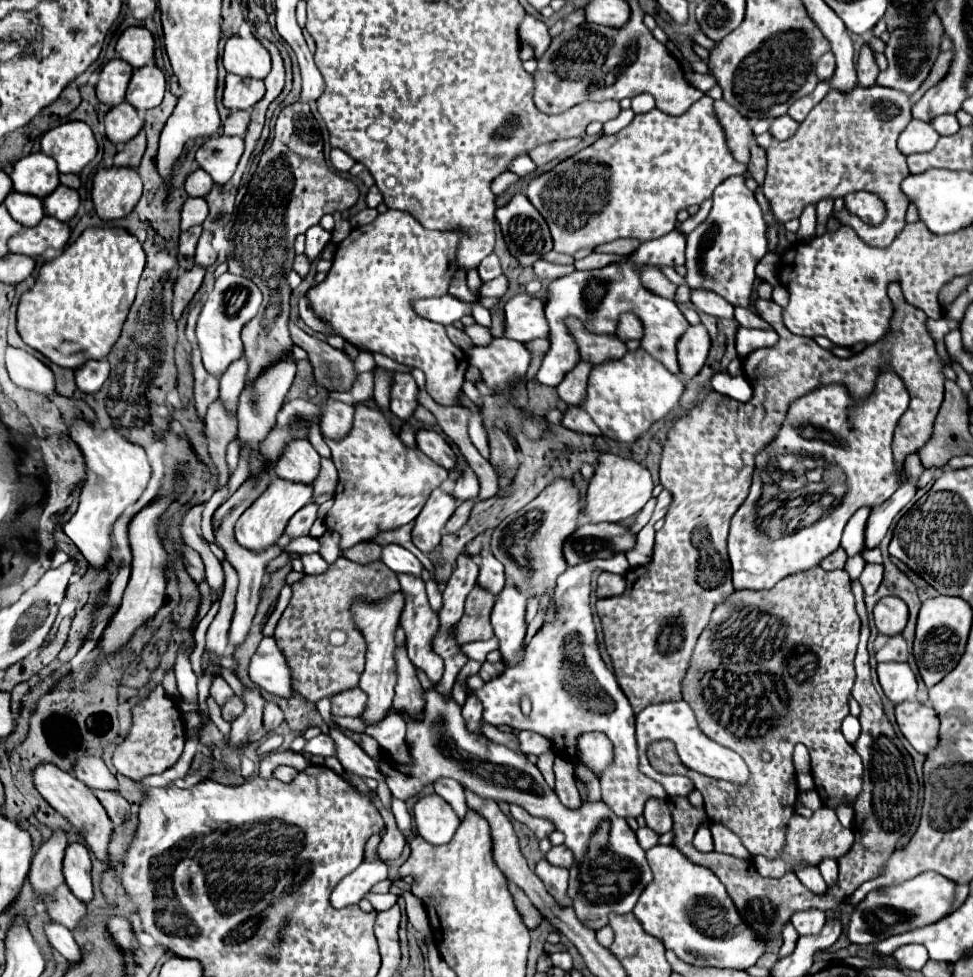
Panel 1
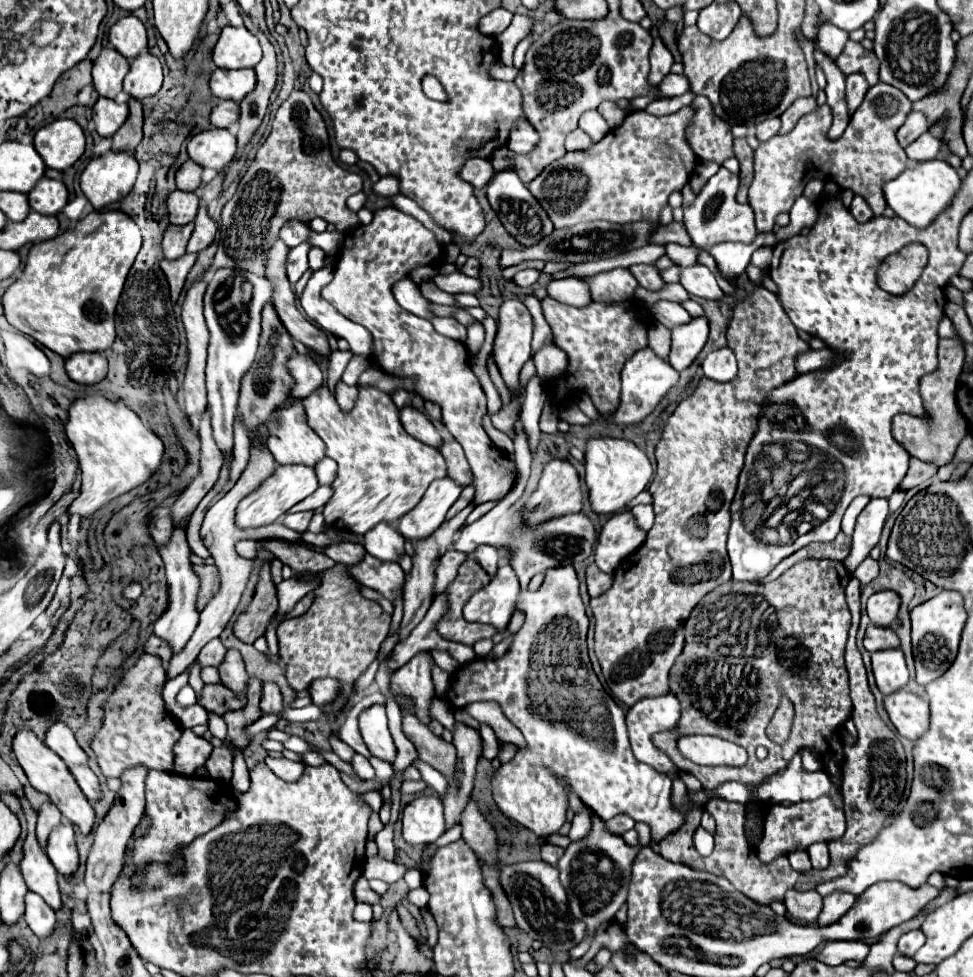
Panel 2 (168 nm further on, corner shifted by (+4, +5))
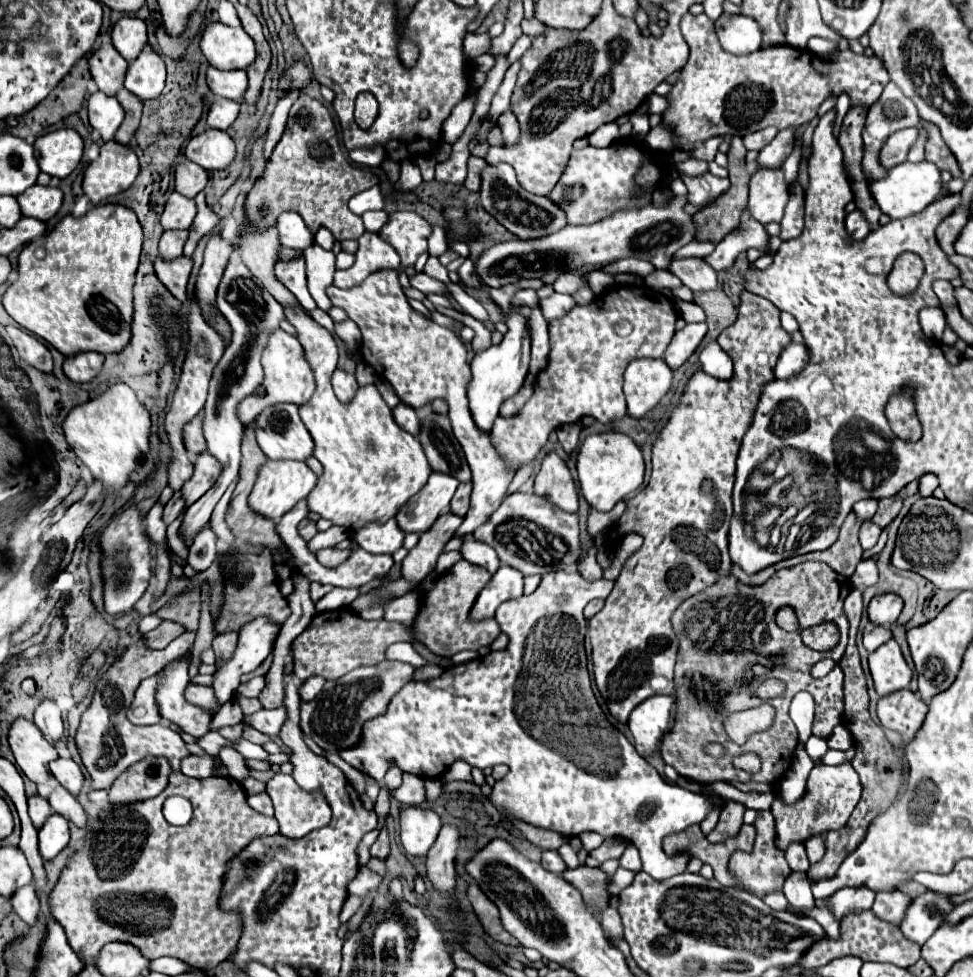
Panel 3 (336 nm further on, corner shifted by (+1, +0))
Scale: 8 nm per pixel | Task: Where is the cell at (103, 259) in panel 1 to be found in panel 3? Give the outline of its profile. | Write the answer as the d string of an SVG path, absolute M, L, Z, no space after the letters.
M98 205L80 219L66 215L54 231L22 249L18 281L2 299L6 313L66 357L80 351L120 353L130 343L132 285L142 239L140 221L122 205Z

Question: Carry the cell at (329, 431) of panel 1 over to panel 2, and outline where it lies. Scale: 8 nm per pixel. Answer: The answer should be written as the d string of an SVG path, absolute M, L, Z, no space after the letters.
M339 382L335 386L335 398L337 398L337 404L349 412L357 400L357 386L347 386L345 382Z

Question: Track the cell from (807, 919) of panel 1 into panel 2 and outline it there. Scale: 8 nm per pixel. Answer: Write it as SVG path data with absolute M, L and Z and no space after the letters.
M789 890L783 898L785 906L787 906L787 916L793 918L795 922L801 924L815 924L817 916L821 912L823 906L823 898L815 892L815 890L807 890L807 892L799 892L799 890Z

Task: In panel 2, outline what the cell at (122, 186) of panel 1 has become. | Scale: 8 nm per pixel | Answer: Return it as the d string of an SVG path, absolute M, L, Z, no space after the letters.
M105 152L93 158L83 170L79 182L87 200L95 210L123 200L135 184L139 164L129 152Z

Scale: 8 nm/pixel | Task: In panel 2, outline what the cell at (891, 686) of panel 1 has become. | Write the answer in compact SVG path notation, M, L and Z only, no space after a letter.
M901 648L877 650L871 654L875 682L881 694L893 694L909 682L909 670L905 666L905 656Z

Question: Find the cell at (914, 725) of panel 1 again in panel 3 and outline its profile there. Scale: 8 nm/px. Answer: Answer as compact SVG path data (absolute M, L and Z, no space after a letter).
M900 689L878 701L878 719L886 729L912 741L924 723L928 705L910 689Z

